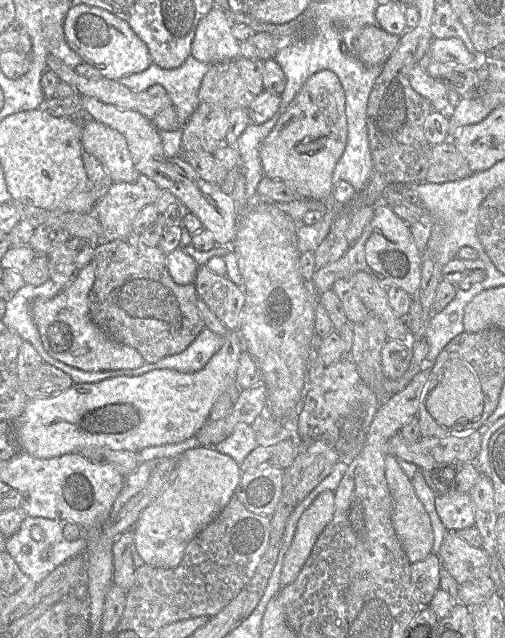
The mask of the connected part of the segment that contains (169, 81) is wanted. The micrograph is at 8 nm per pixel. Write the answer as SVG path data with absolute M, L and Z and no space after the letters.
M190 55L177 68L163 69L153 63L145 71L124 76L118 81L136 92L161 85L174 104L179 122L186 124L201 104L198 92L209 66Z

